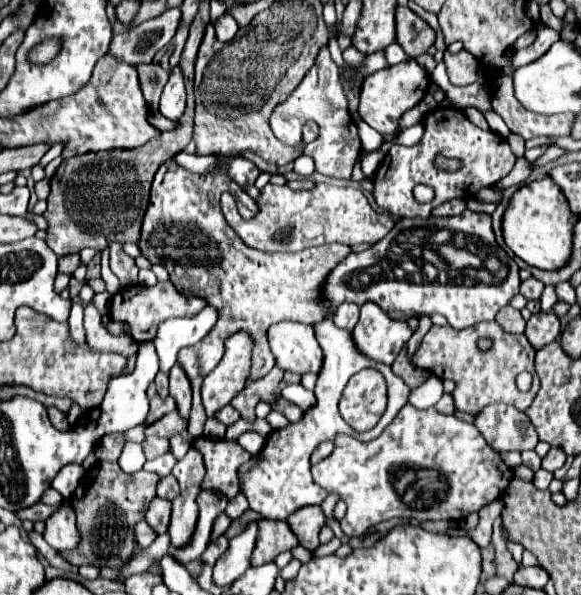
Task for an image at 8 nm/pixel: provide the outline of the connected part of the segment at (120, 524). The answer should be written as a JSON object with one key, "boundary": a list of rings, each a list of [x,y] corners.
{"boundary":[[[97,463],[89,469],[71,497],[71,507],[77,513],[77,527],[81,533],[81,545],[73,551],[63,551],[63,559],[73,565],[95,565],[95,567],[119,567],[127,555],[135,549],[133,527],[145,517],[149,501],[155,497],[159,475],[139,471],[127,475],[117,463]]]}

